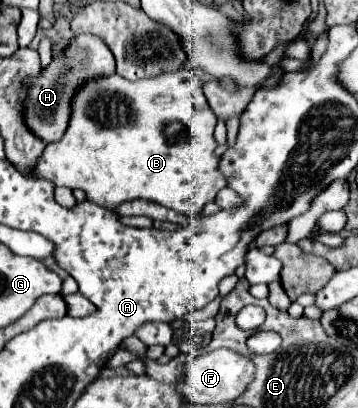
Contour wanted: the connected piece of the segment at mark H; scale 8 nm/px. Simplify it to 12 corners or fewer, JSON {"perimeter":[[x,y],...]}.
{"perimeter":[[76,35],[24,81],[24,123],[60,141],[74,93],[114,75],[114,55]]}

